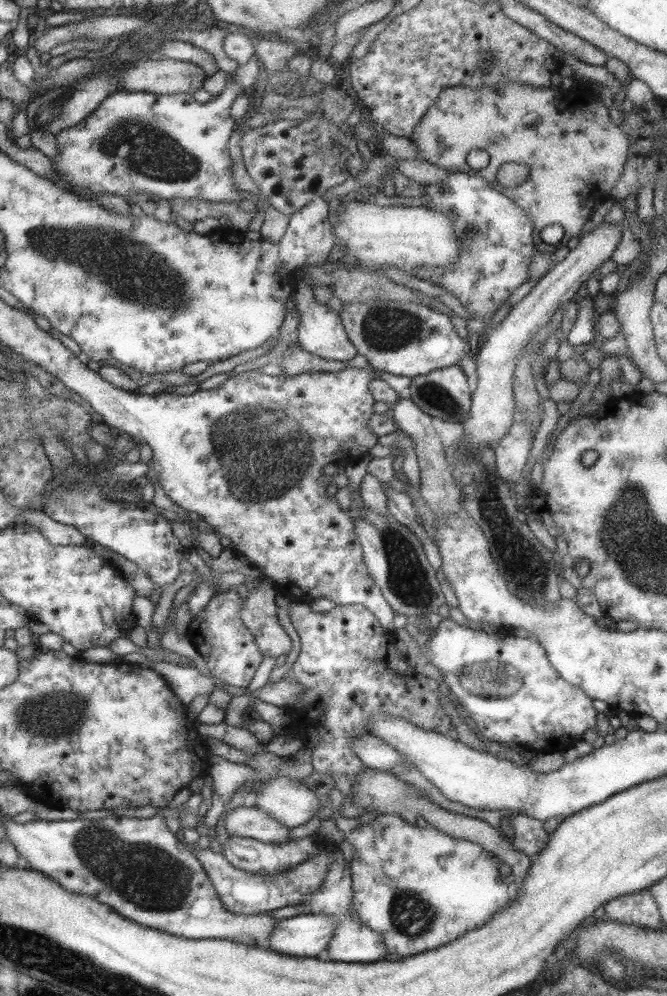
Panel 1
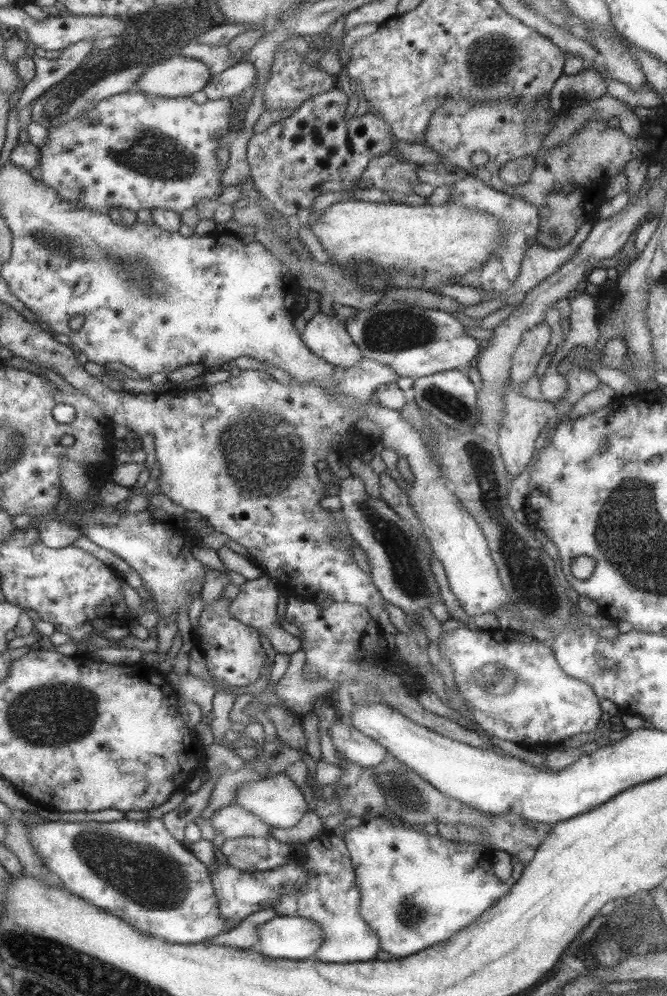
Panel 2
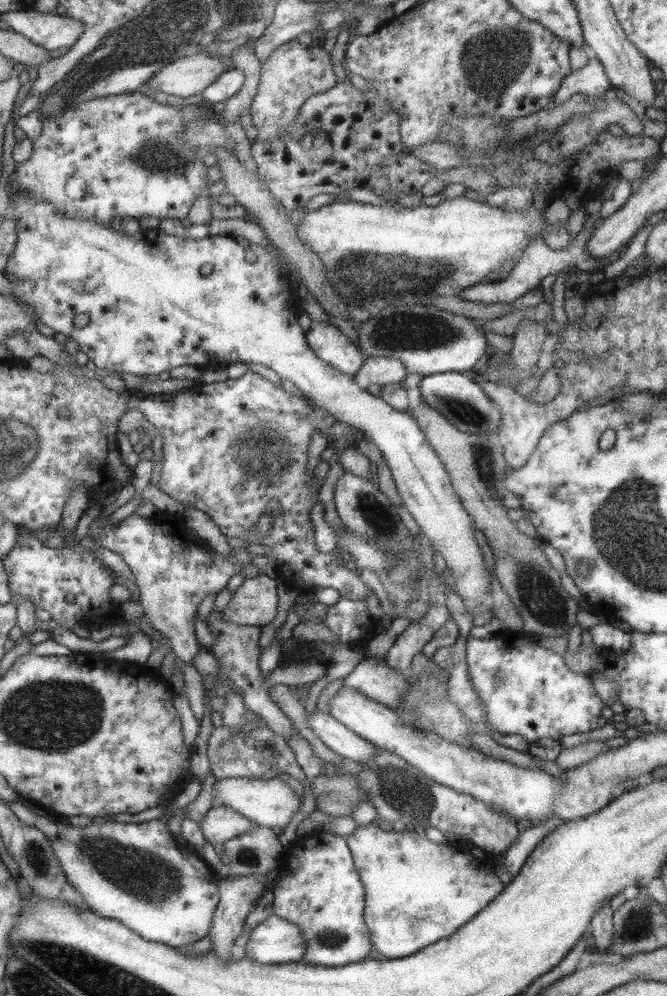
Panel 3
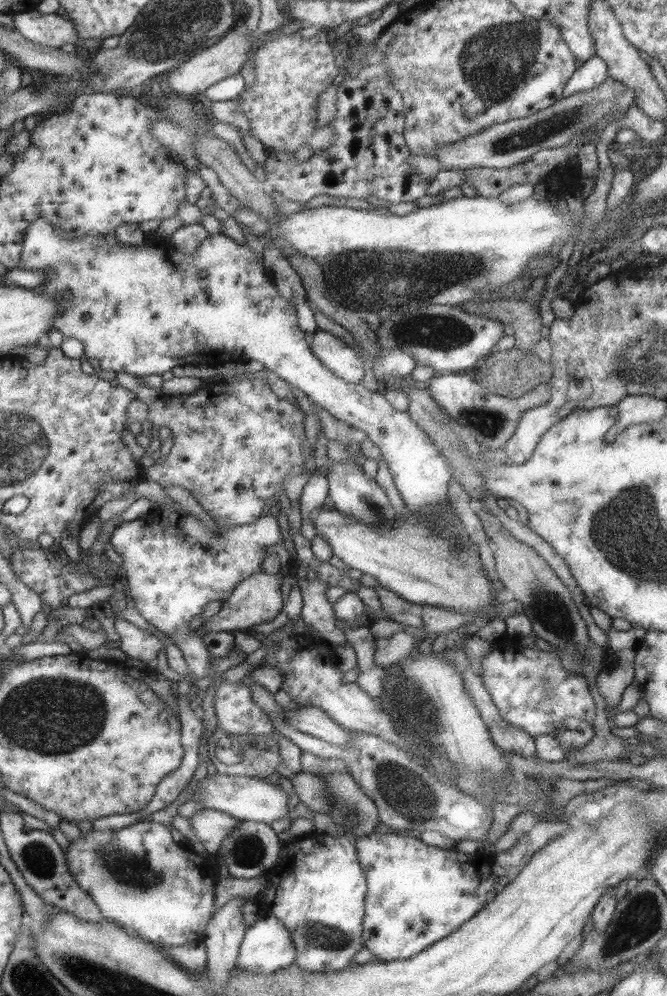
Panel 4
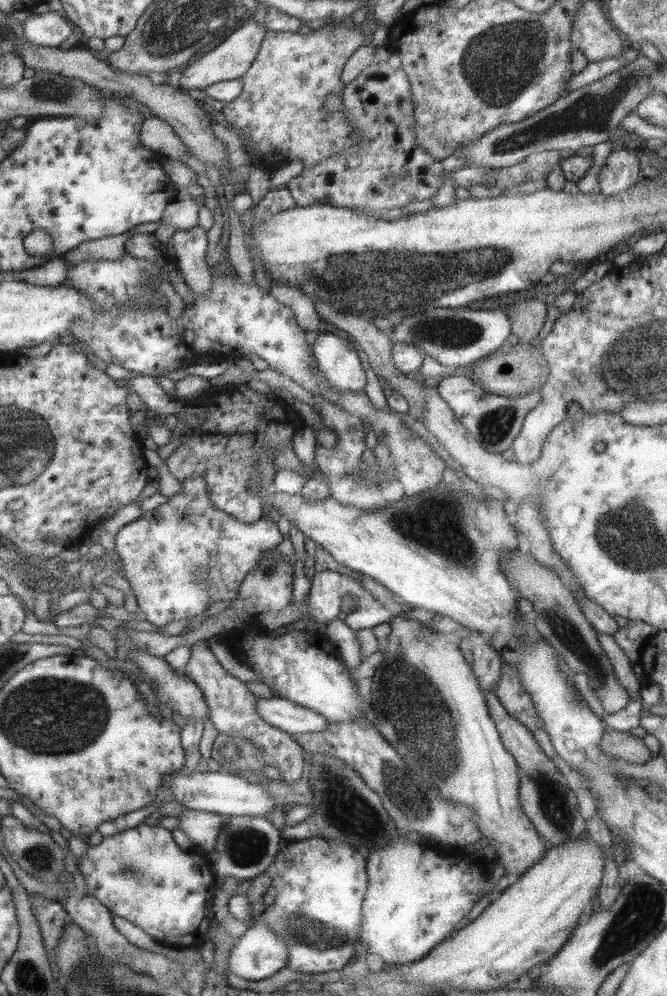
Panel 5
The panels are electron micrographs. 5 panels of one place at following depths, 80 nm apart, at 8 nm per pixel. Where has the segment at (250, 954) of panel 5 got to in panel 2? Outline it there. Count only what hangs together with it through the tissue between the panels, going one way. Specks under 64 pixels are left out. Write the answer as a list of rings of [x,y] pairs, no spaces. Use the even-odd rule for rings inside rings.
[[[279,914],[255,933],[259,941],[254,948],[263,956],[278,959],[311,959],[324,939],[320,926],[312,920]]]

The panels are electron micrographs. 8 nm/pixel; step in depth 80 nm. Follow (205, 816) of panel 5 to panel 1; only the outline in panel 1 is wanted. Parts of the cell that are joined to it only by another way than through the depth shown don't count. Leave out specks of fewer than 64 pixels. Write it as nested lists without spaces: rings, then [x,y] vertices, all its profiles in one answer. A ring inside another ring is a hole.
[[[248,805],[227,812],[224,823],[229,836],[247,837],[271,844],[288,840],[290,830],[265,811]]]

